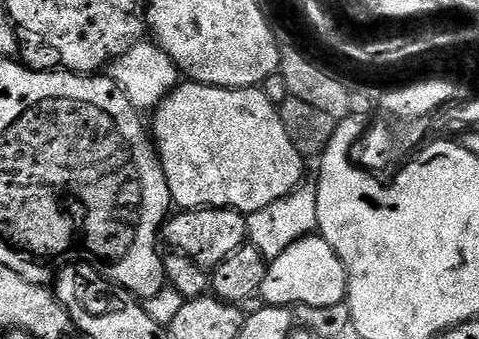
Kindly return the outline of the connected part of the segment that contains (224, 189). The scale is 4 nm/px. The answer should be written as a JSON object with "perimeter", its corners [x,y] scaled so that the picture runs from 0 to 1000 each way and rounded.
{"perimeter":[[[384,239],[334,301],[317,345],[313,395],[370,614],[413,622],[420,611],[478,611],[522,637],[628,549],[639,469],[608,422],[580,319],[547,263],[432,257],[428,245]]]}

